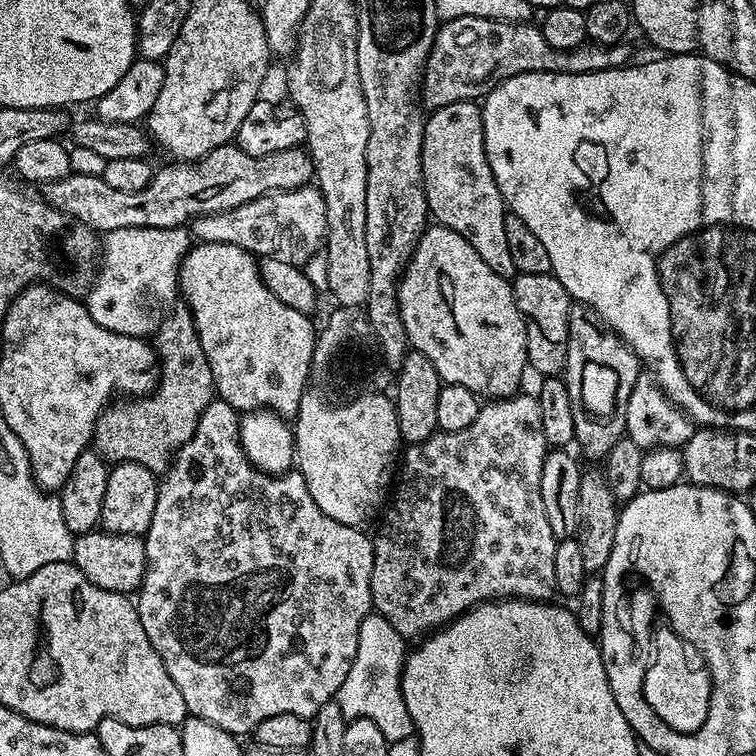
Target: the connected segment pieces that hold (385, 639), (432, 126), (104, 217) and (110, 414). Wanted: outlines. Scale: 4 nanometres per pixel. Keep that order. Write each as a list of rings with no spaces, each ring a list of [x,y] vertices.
[[[369,614],[362,622],[362,630],[358,630],[358,654],[354,654],[350,674],[346,674],[346,682],[342,682],[335,698],[347,720],[370,718],[370,722],[374,722],[374,726],[378,726],[390,742],[411,737],[414,732],[412,719],[402,698],[400,679],[404,673],[405,659],[404,637],[394,630],[394,626],[390,626],[390,622],[386,622],[386,618]]]
[[[476,100],[442,106],[425,119],[422,174],[431,219],[462,234],[494,274],[515,277],[516,267],[510,259],[510,245],[506,243],[506,205],[490,170],[484,145],[484,114]]]
[[[235,143],[223,144],[218,146],[218,150],[214,150],[210,154],[206,154],[202,159],[195,162],[168,162],[165,168],[157,167],[152,173],[152,181],[149,182],[142,190],[114,190],[114,186],[110,186],[105,180],[103,175],[88,175],[86,173],[73,172],[72,175],[62,178],[58,182],[50,182],[43,185],[42,198],[50,206],[54,206],[58,210],[62,210],[66,214],[70,214],[78,222],[82,222],[93,232],[97,234],[105,234],[112,230],[121,229],[122,227],[182,227],[187,225],[195,216],[209,216],[215,212],[225,212],[231,208],[242,206],[246,202],[250,202],[254,198],[264,196],[268,192],[293,192],[296,188],[303,188],[313,179],[314,173],[312,171],[312,157],[303,147],[291,148],[290,150],[278,150],[274,154],[266,154],[265,156],[251,156],[246,154]]]
[[[177,307],[171,314],[165,315],[163,324],[155,333],[154,347],[157,356],[160,357],[160,383],[147,396],[124,398],[119,401],[121,404],[109,403],[96,420],[94,448],[109,462],[133,460],[146,466],[146,470],[163,474],[167,472],[168,465],[172,463],[176,451],[194,434],[198,426],[198,418],[202,418],[202,410],[206,410],[206,406],[214,398],[214,385],[210,362],[206,362],[200,335],[196,333],[192,313],[187,307]]]

